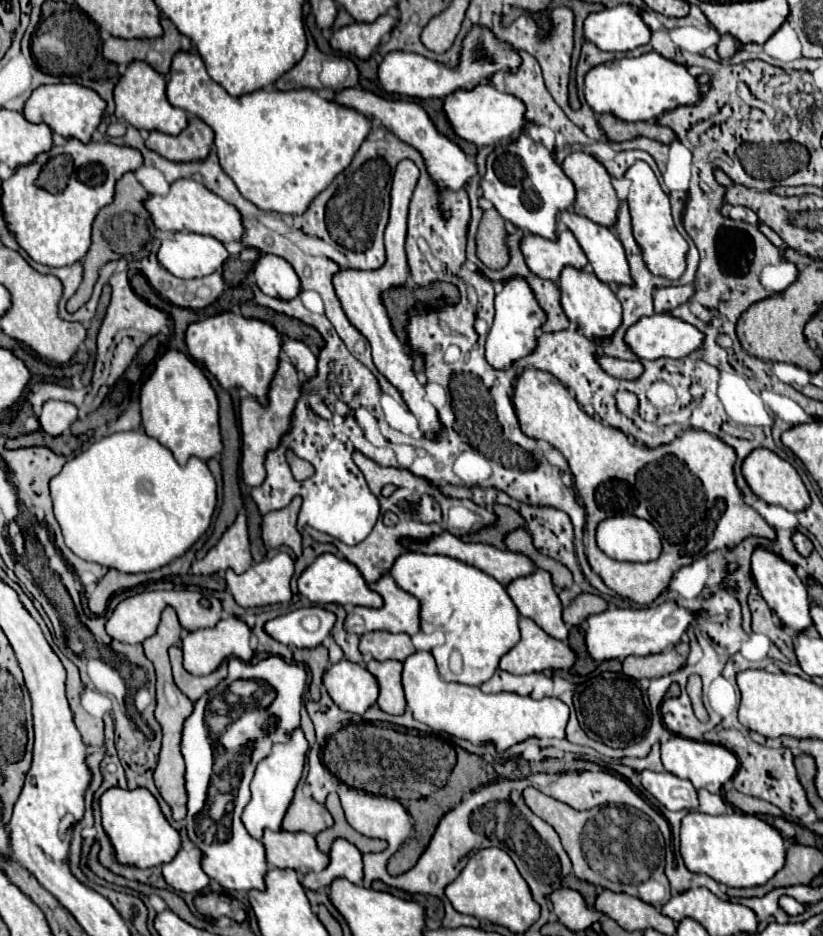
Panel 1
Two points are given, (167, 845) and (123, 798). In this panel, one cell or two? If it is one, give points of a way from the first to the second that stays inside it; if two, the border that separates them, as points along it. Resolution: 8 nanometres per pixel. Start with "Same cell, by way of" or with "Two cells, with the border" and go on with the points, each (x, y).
Same cell, by way of (164, 839)

